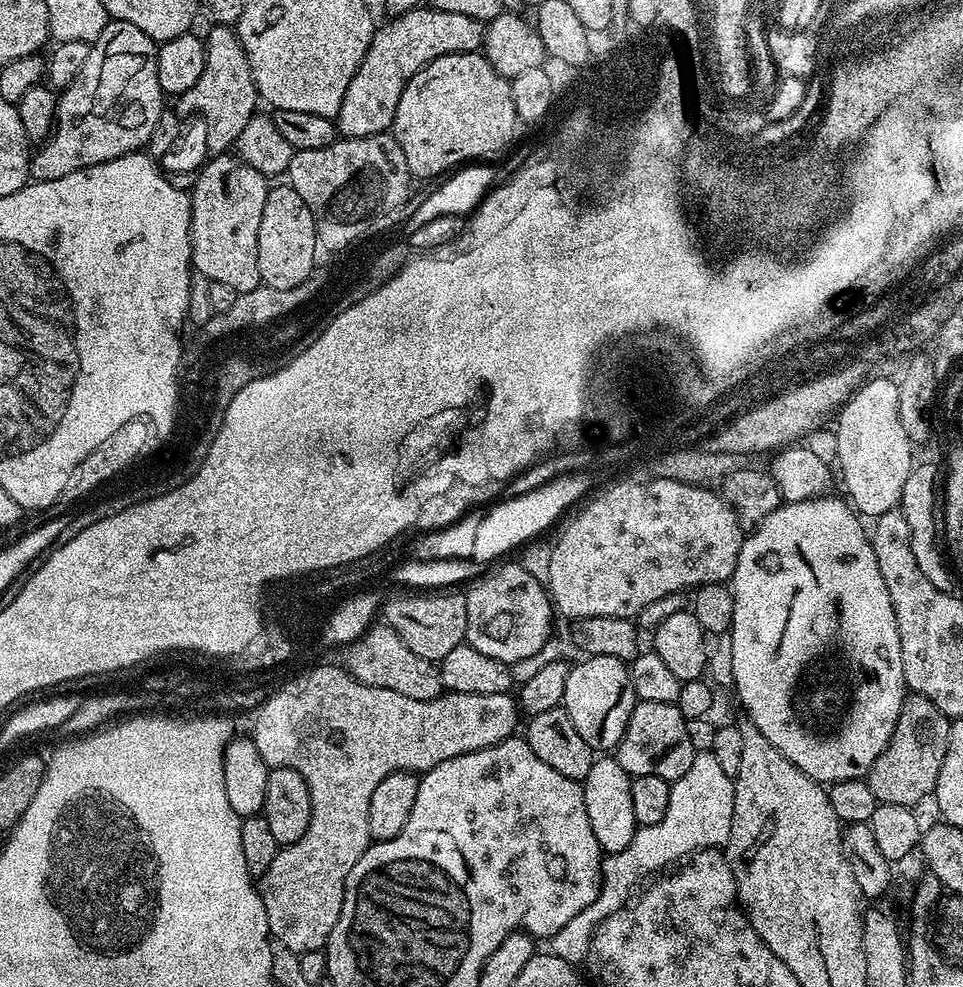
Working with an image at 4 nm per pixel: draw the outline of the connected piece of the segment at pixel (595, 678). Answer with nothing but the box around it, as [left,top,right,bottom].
[562,656,638,754]

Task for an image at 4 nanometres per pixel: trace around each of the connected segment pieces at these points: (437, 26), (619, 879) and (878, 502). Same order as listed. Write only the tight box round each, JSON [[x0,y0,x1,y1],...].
[[334,6,485,137],[547,751,734,966],[836,377,914,518]]

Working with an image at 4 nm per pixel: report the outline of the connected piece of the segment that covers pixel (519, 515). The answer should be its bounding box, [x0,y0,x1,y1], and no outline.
[471,474,589,561]

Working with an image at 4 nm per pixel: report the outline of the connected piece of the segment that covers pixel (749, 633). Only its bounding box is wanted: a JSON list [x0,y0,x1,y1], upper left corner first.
[730,494,906,786]

